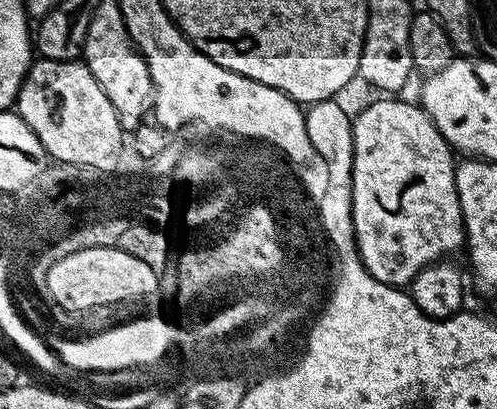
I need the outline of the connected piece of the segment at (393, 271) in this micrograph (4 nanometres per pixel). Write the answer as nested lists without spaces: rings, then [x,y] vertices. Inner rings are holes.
[[[402,98],[378,99],[382,100],[372,101],[359,116],[355,115],[352,120],[352,138],[354,139],[354,161],[352,162],[354,241],[358,247],[358,256],[368,270],[368,274],[372,274],[372,278],[376,278],[385,284],[406,286],[421,268],[427,268],[428,265],[449,257],[454,254],[450,252],[454,252],[458,247],[463,247],[466,244],[466,225],[462,223],[462,207],[460,206],[460,198],[456,190],[456,178],[454,177],[456,153],[444,138],[444,134],[440,134],[440,130],[436,130],[432,118],[428,118],[428,114],[417,103],[409,104],[406,100],[398,100]]]

